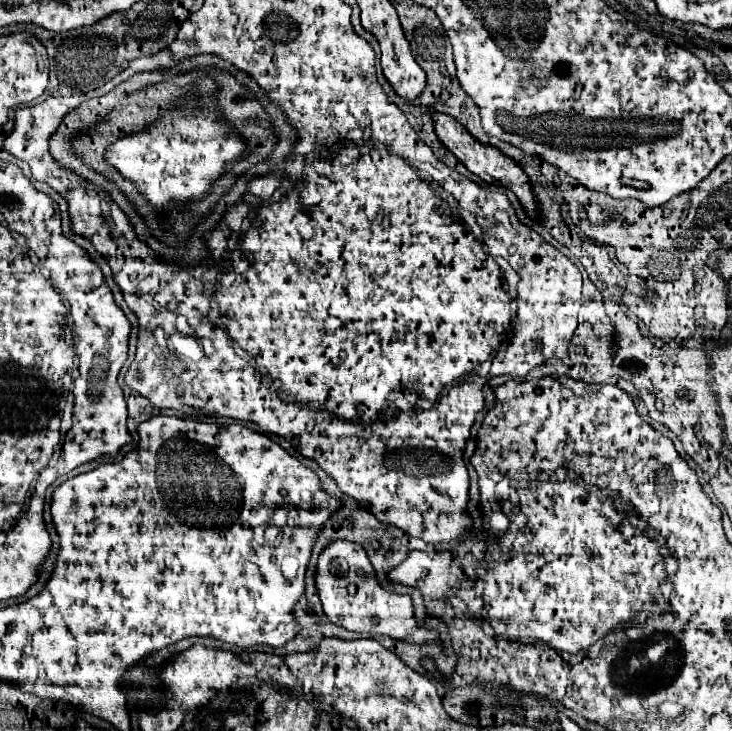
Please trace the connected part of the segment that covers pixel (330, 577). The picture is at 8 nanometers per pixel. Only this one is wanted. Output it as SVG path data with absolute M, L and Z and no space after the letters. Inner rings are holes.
M331 540L319 556L315 570L315 586L323 604L323 612L335 626L343 626L351 632L365 634L389 634L397 640L407 640L411 644L437 642L439 634L419 628L413 616L411 596L393 594L379 586L375 570L361 544L349 540Z

